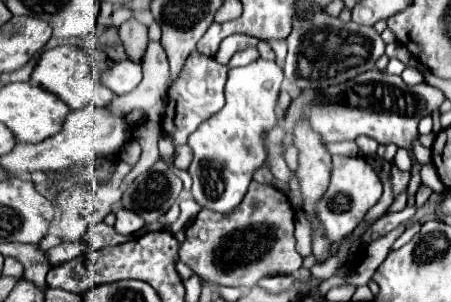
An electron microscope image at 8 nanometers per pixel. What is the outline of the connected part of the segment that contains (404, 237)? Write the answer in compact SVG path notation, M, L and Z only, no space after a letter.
M412 223L410 227L406 227L406 231L394 241L394 245L392 245L392 249L398 249L398 247L402 247L402 245L406 245L416 233L420 231L420 223Z

